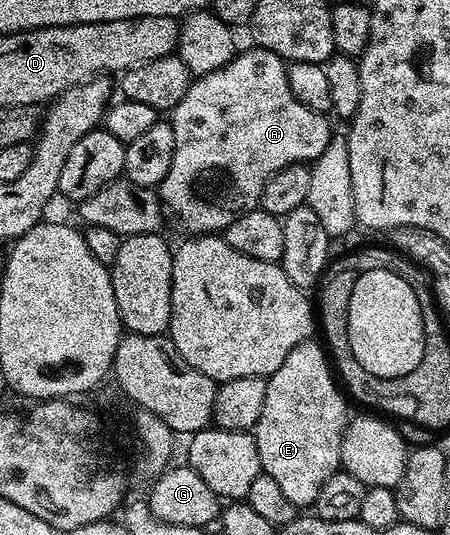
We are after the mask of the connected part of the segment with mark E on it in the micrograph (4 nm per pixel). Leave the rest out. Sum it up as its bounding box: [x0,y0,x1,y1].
[254,339,350,507]

